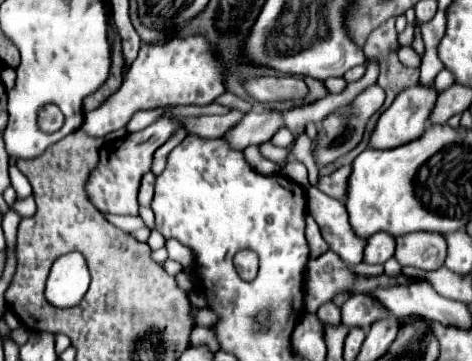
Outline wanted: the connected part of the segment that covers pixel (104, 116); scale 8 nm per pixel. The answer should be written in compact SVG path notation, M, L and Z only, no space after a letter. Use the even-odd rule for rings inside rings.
M201 35L173 37L165 45L147 45L139 49L139 57L133 61L123 85L101 107L85 113L81 131L91 137L105 137L127 125L129 117L139 109L155 109L165 105L209 105L221 93L225 93L221 65L213 59L209 43Z

